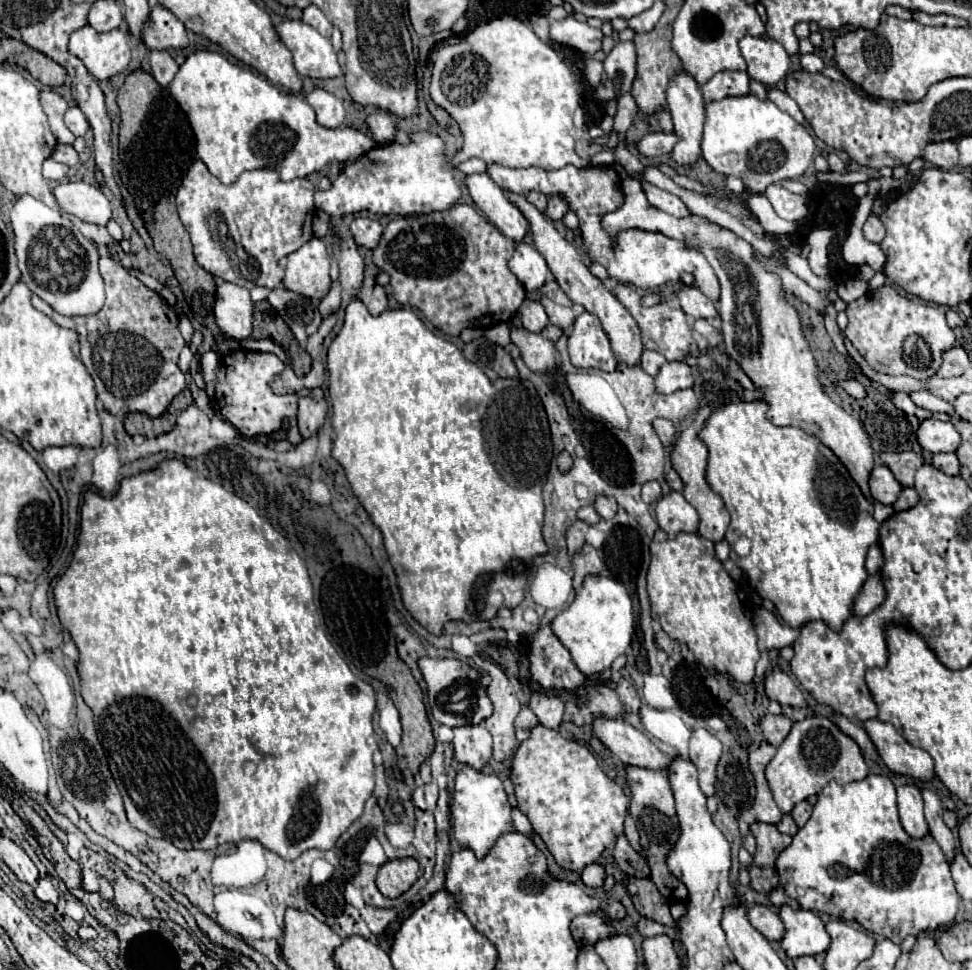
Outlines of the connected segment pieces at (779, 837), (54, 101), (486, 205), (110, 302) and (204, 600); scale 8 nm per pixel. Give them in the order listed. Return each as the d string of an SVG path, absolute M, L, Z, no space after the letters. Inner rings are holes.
M763 822L751 824L751 832L755 834L755 840L757 840L757 854L755 854L753 866L759 866L759 868L771 866L773 868L775 854L783 852L791 844L791 836L781 834L775 826L763 824Z
M41 92L41 104L43 104L43 110L49 118L49 126L51 126L51 132L55 134L57 142L61 144L73 144L75 136L69 132L69 128L65 126L63 122L63 114L67 110L67 102L57 94L57 92Z
M487 172L465 176L465 184L475 206L495 224L507 238L519 242L527 232L527 218L523 212L507 198L505 190L499 188Z
M101 258L99 270L105 280L107 302L97 314L67 318L57 314L39 296L33 296L33 306L47 314L55 324L79 334L79 358L91 374L97 398L103 402L105 410L119 420L125 420L131 412L159 418L171 400L187 388L183 372L177 366L179 352L185 346L179 332L179 316L157 292L147 290L111 258Z
M167 460L161 466L161 474L141 472L137 476L121 480L121 486L119 486L117 494L111 496L111 498L103 498L103 496L99 496L95 492L85 492L85 502L83 502L83 508L81 508L81 534L79 534L77 550L73 554L69 570L61 576L61 580L55 586L55 604L57 604L57 614L59 614L61 624L69 630L73 642L79 648L77 672L79 672L79 678L81 678L81 696L83 696L85 704L93 710L95 718L101 722L101 726L97 726L97 736L99 736L101 746L109 754L109 770L111 770L111 774L115 778L115 784L117 784L121 796L123 796L127 818L129 818L129 822L137 830L141 830L141 832L145 832L145 834L149 834L153 838L167 840L167 842L171 842L173 846L181 848L181 850L193 850L193 848L197 848L197 850L213 850L213 848L217 848L219 844L225 844L225 842L237 844L237 842L247 840L247 838L249 840L259 840L267 850L271 850L271 852L279 854L283 860L291 862L291 860L299 858L303 852L307 852L311 848L331 850L335 846L335 842L339 840L339 836L361 816L363 806L365 806L367 798L373 794L373 786L375 786L375 782L373 782L373 752L377 750L377 744L375 744L375 738L373 738L373 724L371 724L373 712L375 712L375 692L373 692L373 688L367 682L363 682L363 680L353 676L353 672L349 670L345 660L331 646L331 642L329 642L322 626L320 613L315 606L314 599L315 595L313 588L311 588L309 574L307 574L307 566L299 558L299 554L291 548L287 538L283 538L245 500L241 500L239 496L227 492L223 486L213 484L211 480L197 476L181 460ZM191 694L197 698L195 706L187 704L187 698Z

